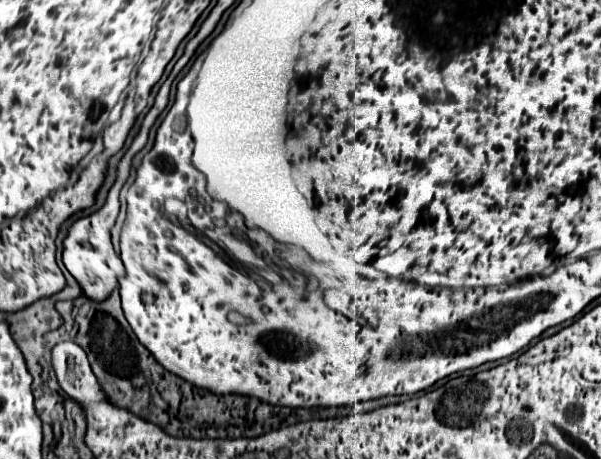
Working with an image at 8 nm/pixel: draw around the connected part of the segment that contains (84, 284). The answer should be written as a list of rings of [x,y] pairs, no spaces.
[[[169,77],[169,79],[161,85],[161,89],[159,89],[159,93],[157,93],[157,97],[155,97],[155,103],[153,103],[153,107],[151,107],[151,111],[145,115],[145,119],[143,119],[143,123],[141,123],[141,129],[139,129],[137,137],[133,139],[133,143],[131,143],[131,147],[127,149],[127,153],[123,155],[123,159],[119,161],[117,177],[115,177],[113,187],[109,189],[109,195],[107,195],[105,205],[103,205],[99,211],[87,215],[87,217],[77,219],[77,221],[71,225],[69,235],[67,235],[65,243],[63,243],[63,247],[65,247],[65,249],[63,249],[63,263],[65,263],[65,267],[67,267],[69,273],[79,281],[83,293],[85,293],[87,297],[91,297],[93,301],[103,301],[105,297],[109,297],[111,291],[113,291],[113,287],[117,287],[119,275],[125,273],[123,261],[119,259],[119,255],[115,253],[113,243],[111,243],[111,227],[115,225],[115,219],[117,219],[117,215],[119,215],[119,191],[121,191],[121,187],[123,187],[123,183],[125,183],[125,179],[127,179],[127,175],[129,175],[131,159],[145,147],[151,125],[155,123],[155,119],[157,119],[157,117],[163,113],[163,109],[167,107],[167,95],[169,95],[169,85],[171,85],[171,81],[173,81],[173,77]]]

